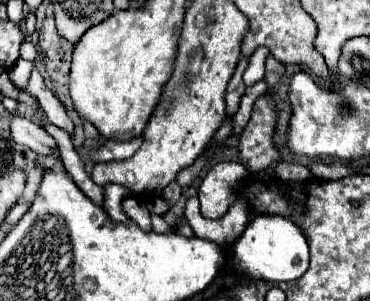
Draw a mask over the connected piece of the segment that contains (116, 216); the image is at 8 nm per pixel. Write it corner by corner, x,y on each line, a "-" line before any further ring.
109,183
109,187
103,187
103,211
115,223
129,223
131,221
123,211
123,199
127,199
127,196
129,196
129,190
123,185

